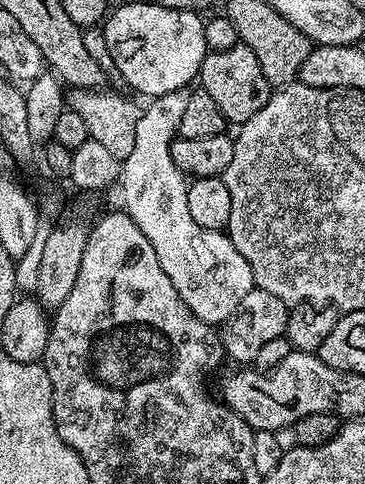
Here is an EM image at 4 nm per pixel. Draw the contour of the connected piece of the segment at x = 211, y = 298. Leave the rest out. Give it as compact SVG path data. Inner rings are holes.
M184 89L156 95L150 100L148 107L144 106L139 113L137 121L137 141L133 141L133 149L129 152L129 157L121 163L121 188L123 187L123 203L128 215L149 237L149 245L153 245L153 253L157 253L157 261L161 261L161 269L173 281L173 289L189 310L201 321L212 325L226 324L231 315L241 305L245 295L255 287L255 278L251 272L249 261L237 253L233 241L223 231L210 231L197 221L193 221L192 215L187 208L187 184L182 171L173 165L171 156L171 142L177 138L177 128L181 125L181 116L185 114L185 109L189 105L191 91Z

